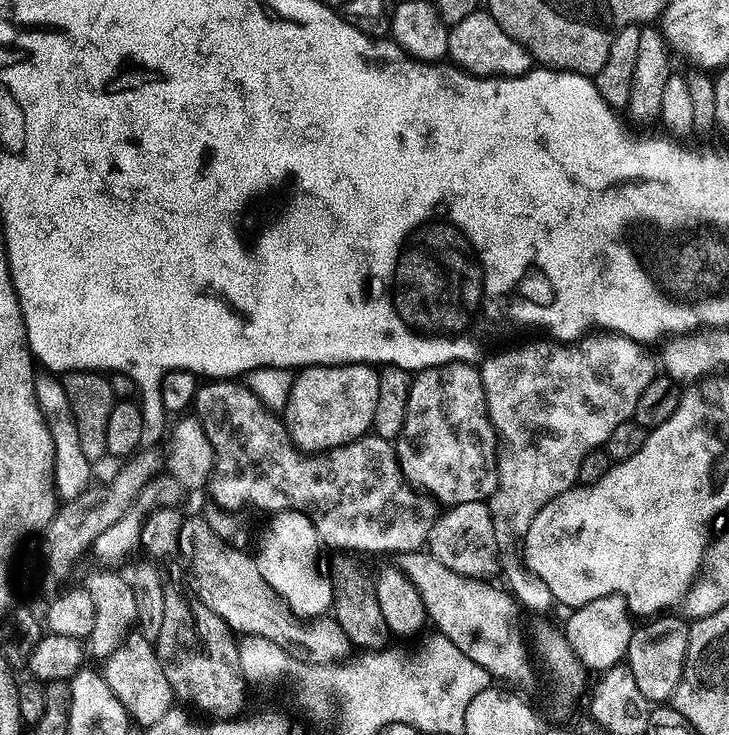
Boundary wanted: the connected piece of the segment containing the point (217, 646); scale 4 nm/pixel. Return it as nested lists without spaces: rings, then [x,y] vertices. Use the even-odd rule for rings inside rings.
[[[165,587],[162,628],[154,639],[154,647],[162,662],[162,670],[166,670],[166,682],[170,682],[177,701],[185,700],[180,702],[205,708],[212,715],[209,717],[239,717],[245,711],[244,699],[250,685],[244,679],[239,662],[237,637],[220,617],[189,600],[184,597],[182,589]]]

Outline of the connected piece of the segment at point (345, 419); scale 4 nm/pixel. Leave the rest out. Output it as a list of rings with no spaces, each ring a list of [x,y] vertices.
[[[316,364],[313,368],[302,368],[295,373],[292,389],[290,390],[290,398],[288,404],[282,409],[282,419],[288,425],[288,433],[292,439],[292,443],[305,454],[323,454],[329,452],[331,448],[337,448],[343,444],[349,444],[360,439],[361,436],[369,435],[372,419],[374,418],[374,405],[378,403],[378,378],[379,371],[371,364]]]

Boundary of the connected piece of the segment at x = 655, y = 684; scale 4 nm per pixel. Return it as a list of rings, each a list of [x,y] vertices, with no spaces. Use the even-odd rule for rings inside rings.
[[[660,614],[655,618],[635,629],[630,638],[626,663],[630,674],[634,674],[634,682],[638,682],[638,690],[646,694],[649,702],[671,701],[674,690],[684,673],[684,663],[688,653],[688,630],[690,627],[687,619],[679,615],[668,616]]]

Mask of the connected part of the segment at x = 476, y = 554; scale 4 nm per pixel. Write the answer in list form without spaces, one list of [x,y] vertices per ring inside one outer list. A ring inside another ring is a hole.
[[[483,500],[453,504],[448,513],[437,515],[436,522],[428,535],[427,551],[431,552],[442,566],[450,566],[463,576],[491,581],[501,575],[498,542],[494,542],[492,512]],[[496,576],[496,577],[492,577]]]

